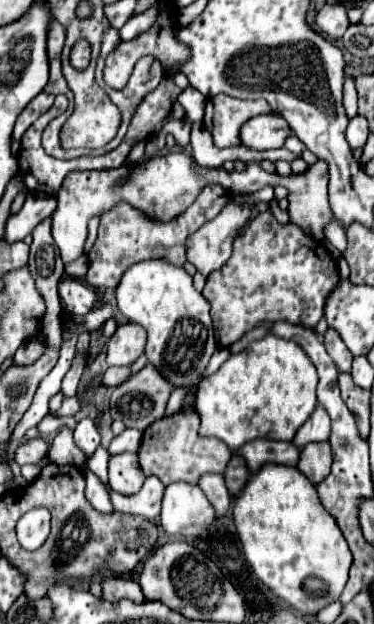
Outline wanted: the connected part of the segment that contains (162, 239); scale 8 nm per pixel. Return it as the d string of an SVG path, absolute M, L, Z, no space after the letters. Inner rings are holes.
M206 186L202 194L196 198L196 202L184 214L174 218L174 222L150 222L140 210L132 208L130 204L118 202L112 210L104 212L100 218L98 238L88 252L86 282L98 288L114 290L128 266L140 260L150 260L150 258L160 258L174 266L184 266L186 264L186 246L184 246L186 238L194 234L204 222L218 216L218 212L226 206L228 200L230 196L222 186Z

